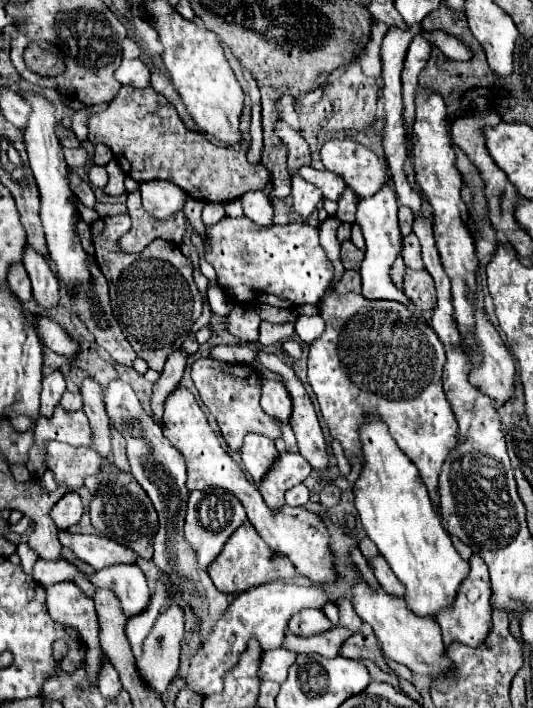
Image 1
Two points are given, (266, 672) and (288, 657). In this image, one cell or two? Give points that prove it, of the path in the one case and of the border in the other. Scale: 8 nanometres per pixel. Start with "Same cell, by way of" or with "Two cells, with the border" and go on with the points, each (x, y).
Same cell, by way of (276, 665)

